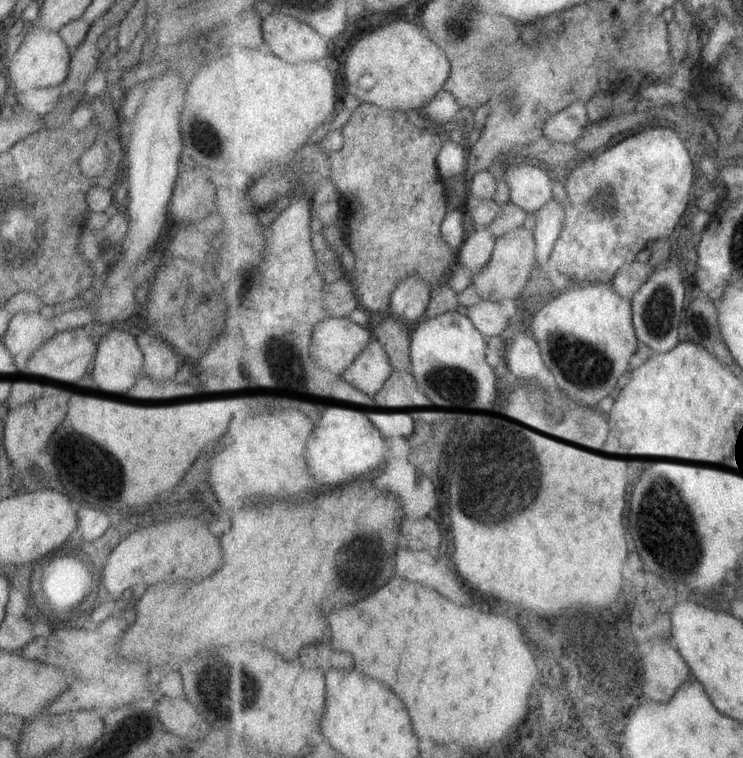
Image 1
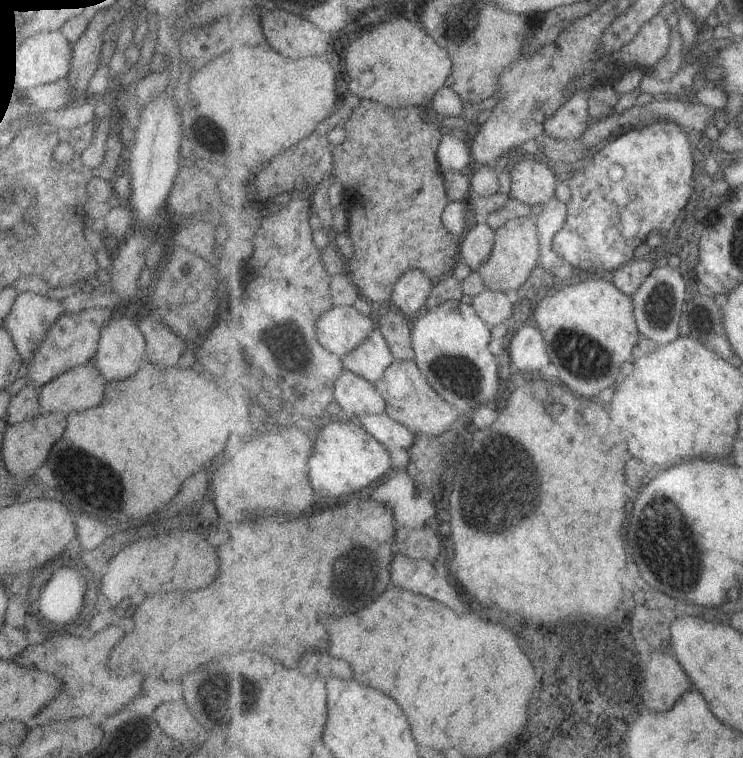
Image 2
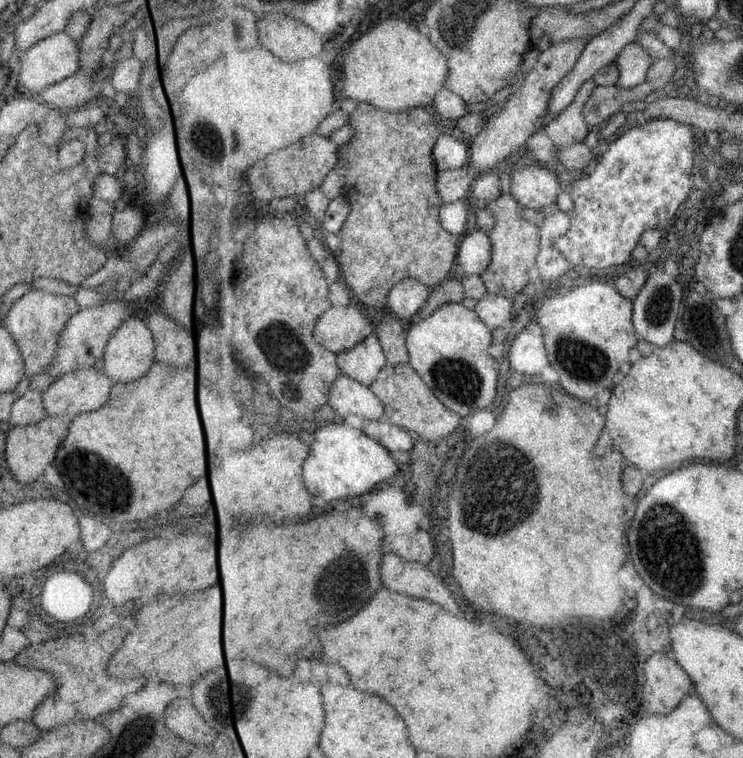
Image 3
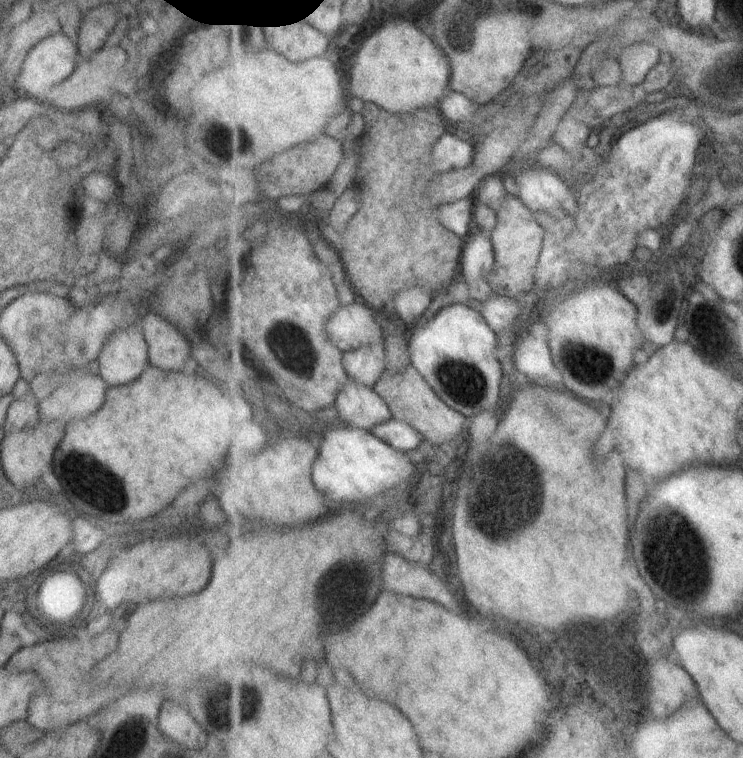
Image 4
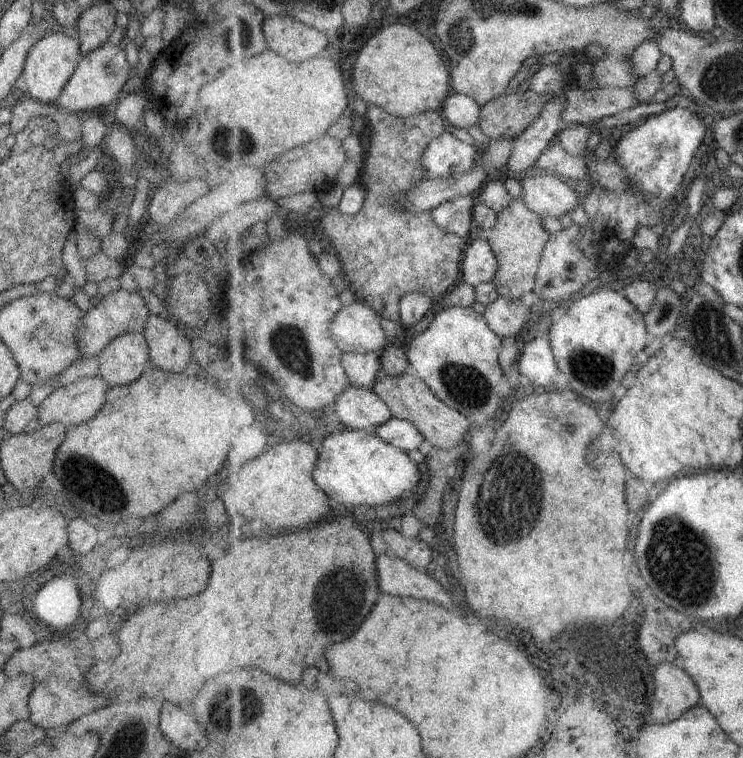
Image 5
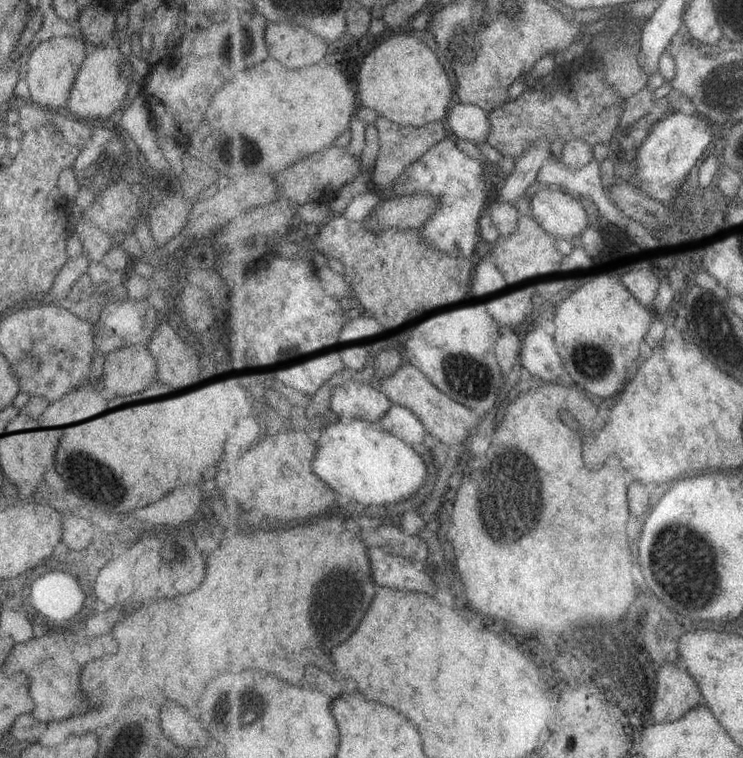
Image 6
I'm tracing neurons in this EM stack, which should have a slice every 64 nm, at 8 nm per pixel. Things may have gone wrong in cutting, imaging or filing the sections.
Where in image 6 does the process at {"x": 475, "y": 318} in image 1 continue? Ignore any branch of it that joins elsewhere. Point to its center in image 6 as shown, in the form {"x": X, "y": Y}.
{"x": 509, "y": 305}

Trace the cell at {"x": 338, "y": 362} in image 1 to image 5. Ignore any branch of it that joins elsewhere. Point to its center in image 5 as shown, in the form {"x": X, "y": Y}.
{"x": 357, "y": 328}

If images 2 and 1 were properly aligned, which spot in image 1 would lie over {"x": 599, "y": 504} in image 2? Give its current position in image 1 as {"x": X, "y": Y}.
{"x": 600, "y": 493}

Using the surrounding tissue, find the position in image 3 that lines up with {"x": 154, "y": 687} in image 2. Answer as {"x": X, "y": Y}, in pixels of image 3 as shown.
{"x": 161, "y": 686}

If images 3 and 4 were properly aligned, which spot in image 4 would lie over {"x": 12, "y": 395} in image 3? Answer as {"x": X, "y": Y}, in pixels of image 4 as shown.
{"x": 8, "y": 396}

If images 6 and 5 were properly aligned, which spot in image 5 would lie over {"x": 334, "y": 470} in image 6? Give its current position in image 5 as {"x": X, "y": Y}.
{"x": 337, "y": 482}

